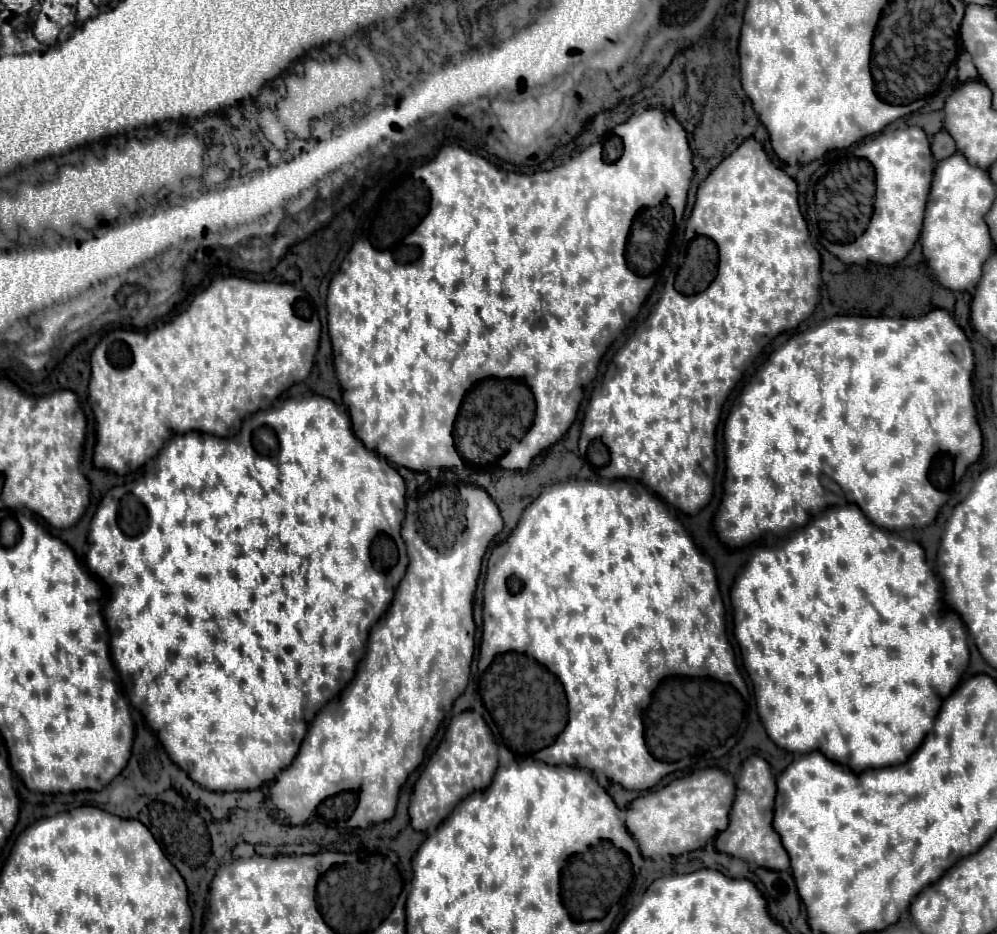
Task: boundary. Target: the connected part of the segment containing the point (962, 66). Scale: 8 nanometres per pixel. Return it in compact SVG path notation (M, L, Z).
M967 52L959 54L959 62L957 62L957 78L959 82L967 82L969 78L977 78L977 70L973 66L973 60Z

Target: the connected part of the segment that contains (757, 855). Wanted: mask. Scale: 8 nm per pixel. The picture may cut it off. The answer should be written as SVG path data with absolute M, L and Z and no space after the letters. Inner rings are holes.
M759 756L747 758L735 782L735 800L729 814L731 822L727 830L715 838L717 852L725 852L729 856L735 856L747 862L757 862L757 866L767 868L767 870L789 870L789 856L783 850L781 840L771 826L775 792L777 792L775 778L771 774L769 764Z

